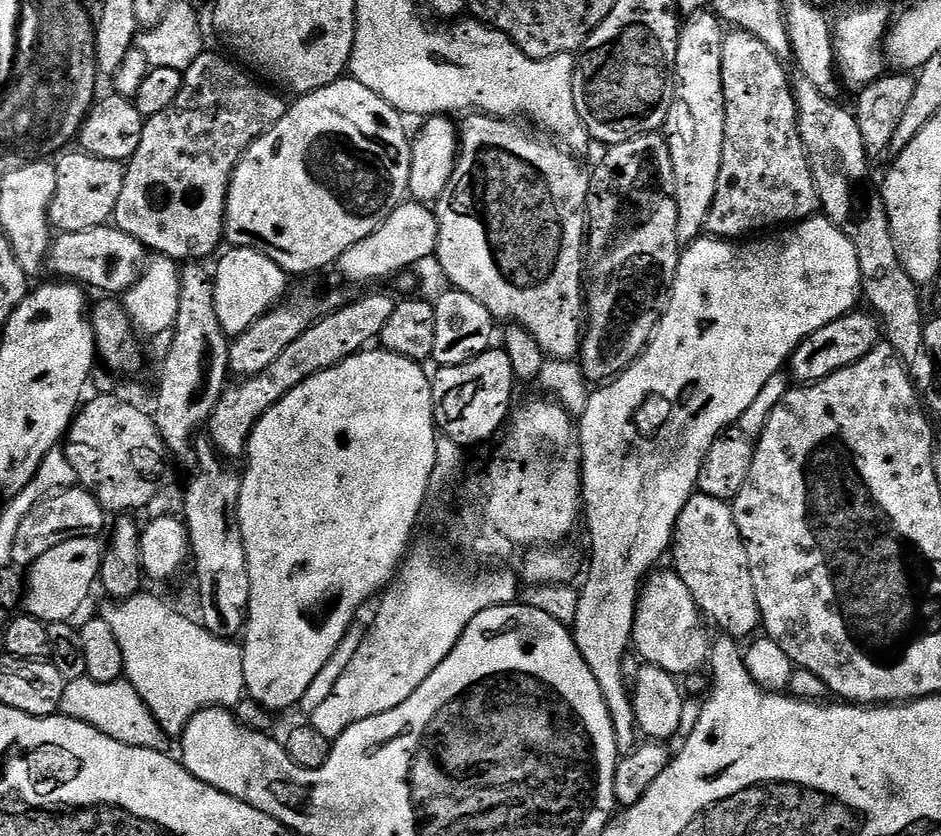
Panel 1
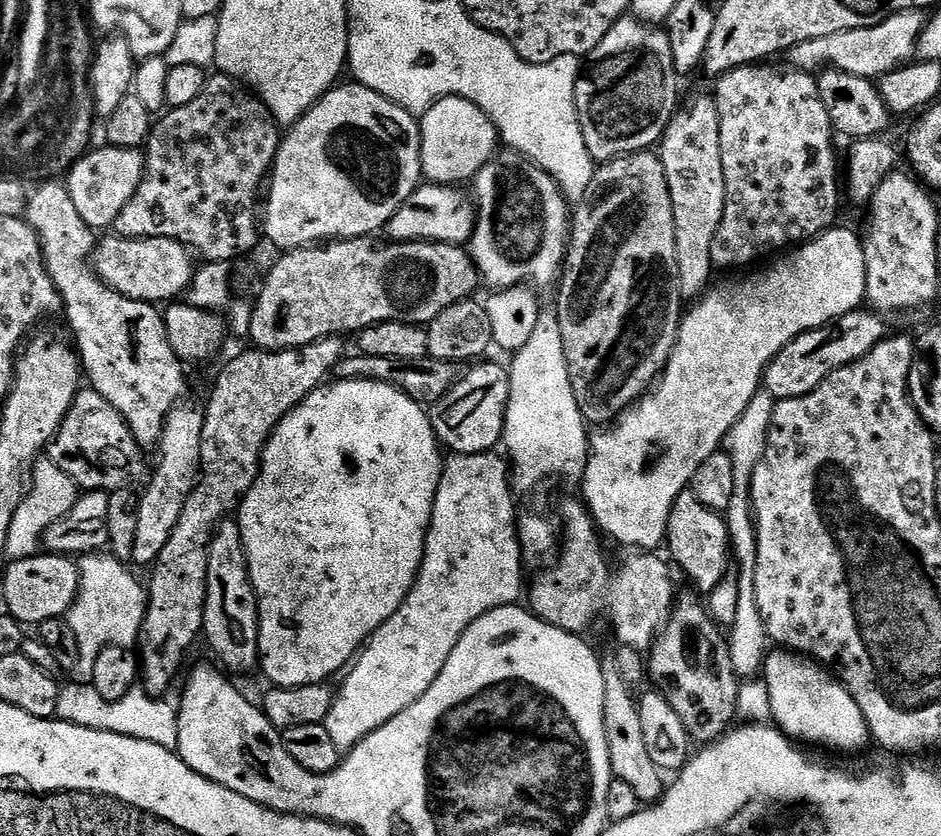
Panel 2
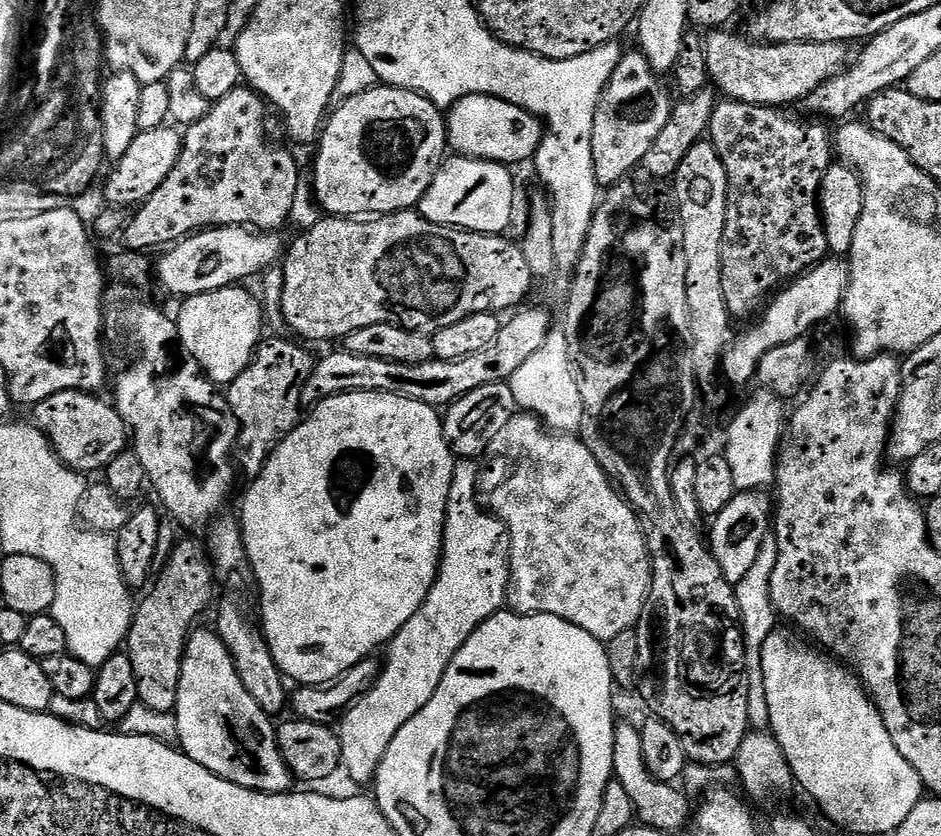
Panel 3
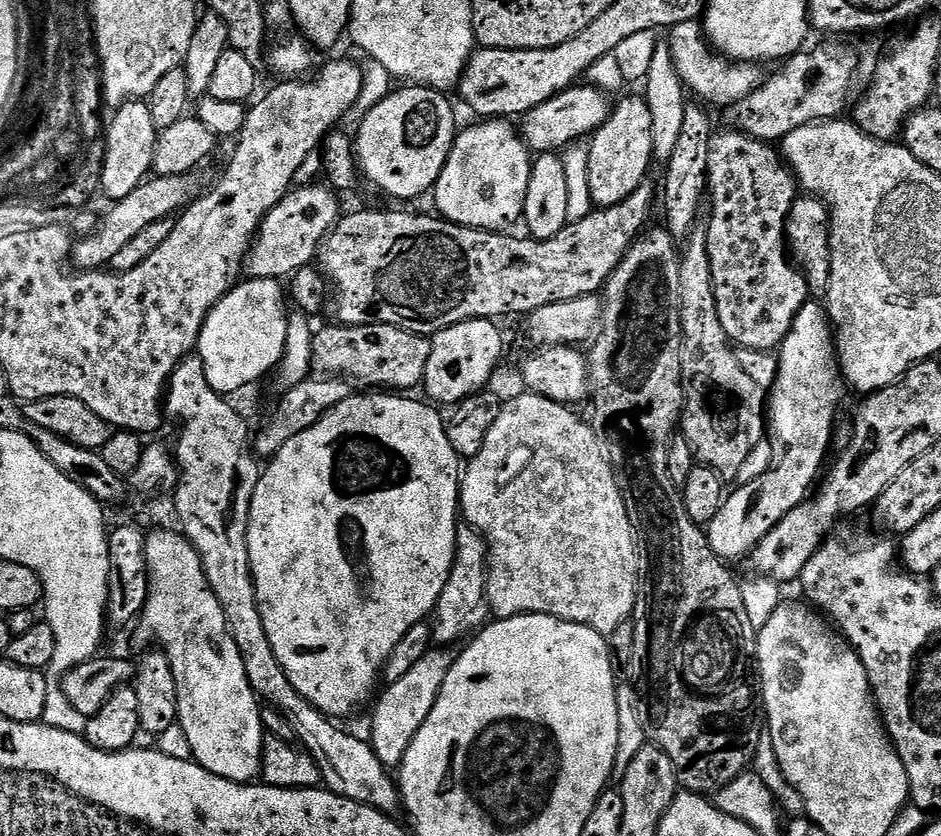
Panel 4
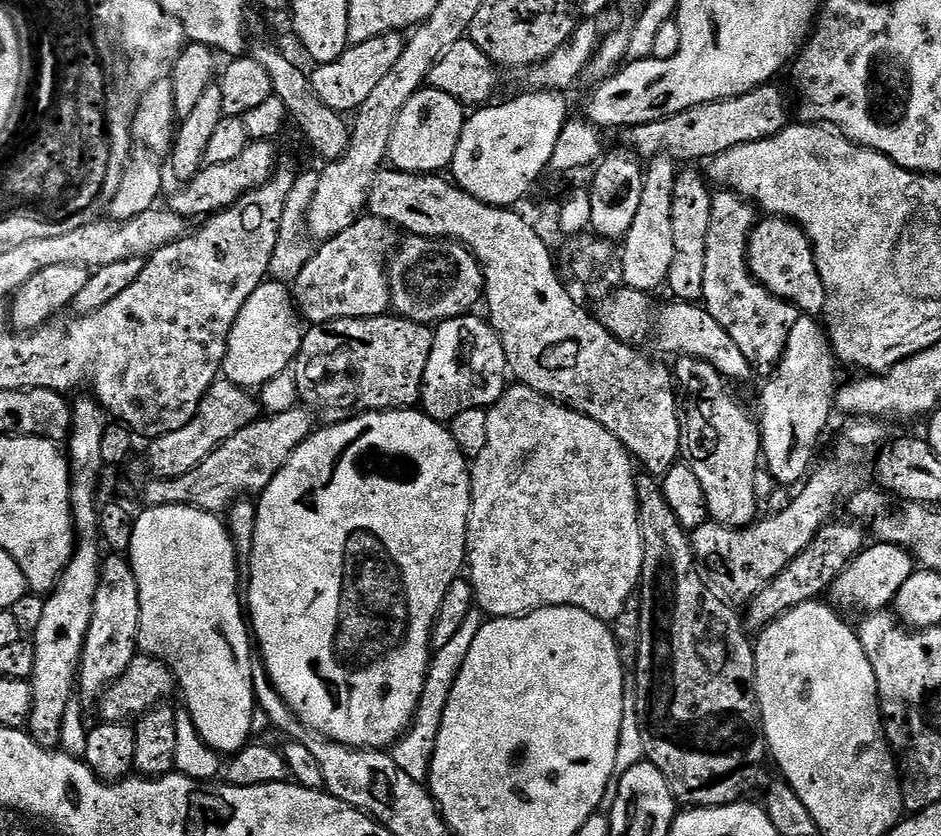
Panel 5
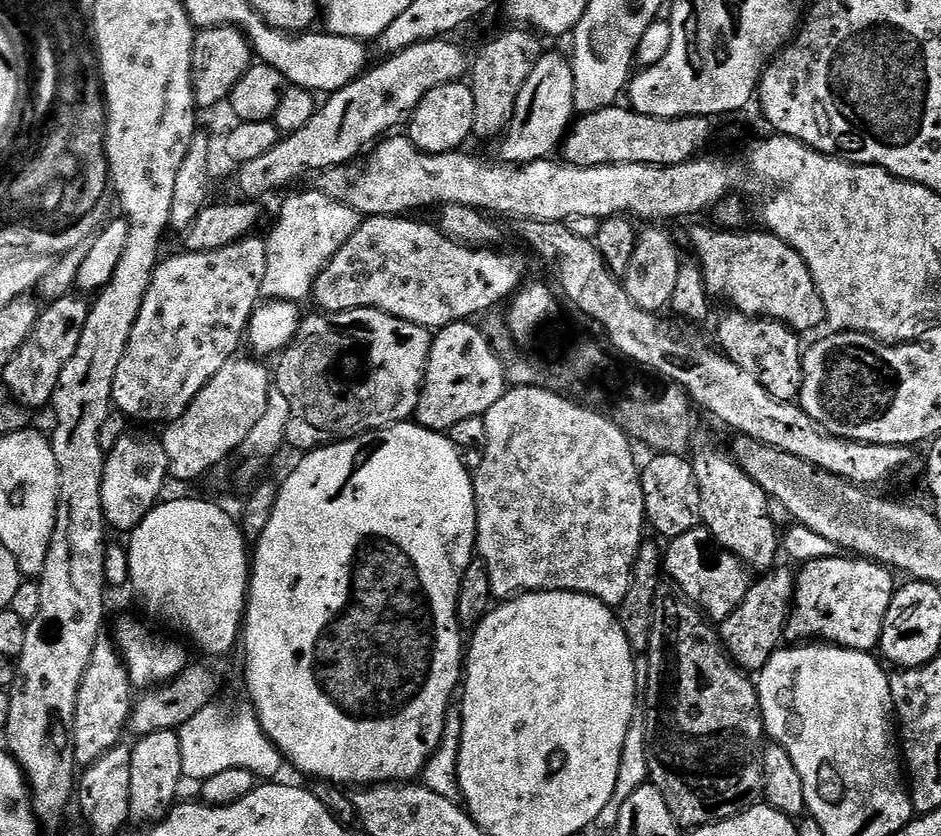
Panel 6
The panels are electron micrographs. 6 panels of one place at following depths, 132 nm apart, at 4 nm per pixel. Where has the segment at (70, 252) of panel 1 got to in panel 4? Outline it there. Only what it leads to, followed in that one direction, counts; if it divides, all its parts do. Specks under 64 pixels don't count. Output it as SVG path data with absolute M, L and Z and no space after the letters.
M296 186L282 197L278 206L266 214L256 232L256 239L246 257L246 272L249 277L279 281L291 277L300 268L307 268L317 259L324 237L342 215L336 199L337 193L331 187Z

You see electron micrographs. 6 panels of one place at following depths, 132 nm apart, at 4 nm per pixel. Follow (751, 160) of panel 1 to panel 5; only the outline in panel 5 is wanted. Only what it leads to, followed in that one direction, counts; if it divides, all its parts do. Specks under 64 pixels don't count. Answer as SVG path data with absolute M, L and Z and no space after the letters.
M716 190L712 192L710 202L710 230L706 230L706 270L702 270L702 306L730 334L730 338L746 354L753 369L775 369L780 359L784 357L786 342L790 338L790 330L794 330L794 322L801 318L801 311L794 307L790 300L783 300L768 290L754 278L748 268L748 235L758 223L758 209L750 200L731 190Z

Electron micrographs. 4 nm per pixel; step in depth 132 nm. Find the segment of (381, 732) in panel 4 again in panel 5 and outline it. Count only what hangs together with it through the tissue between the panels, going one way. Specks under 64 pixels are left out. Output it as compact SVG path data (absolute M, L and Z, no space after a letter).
M474 606L470 610L470 614L466 614L462 626L450 637L450 642L431 653L426 682L416 707L416 714L412 717L412 724L390 749L390 754L394 758L398 770L410 774L410 778L421 782L427 781L428 767L434 754L434 746L442 724L442 714L446 708L448 695L466 662L466 654L470 654L470 646L474 646L474 638L478 638L478 630L482 630L484 623L486 623L484 612L481 608Z

